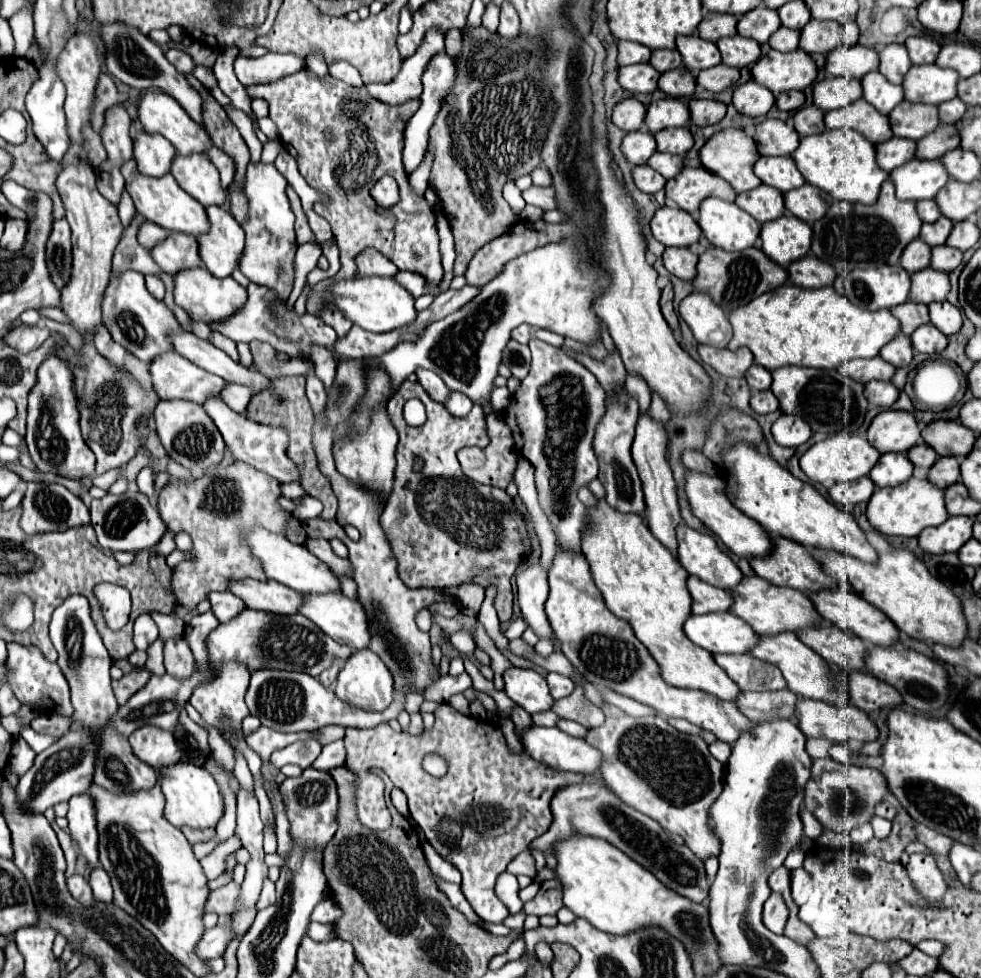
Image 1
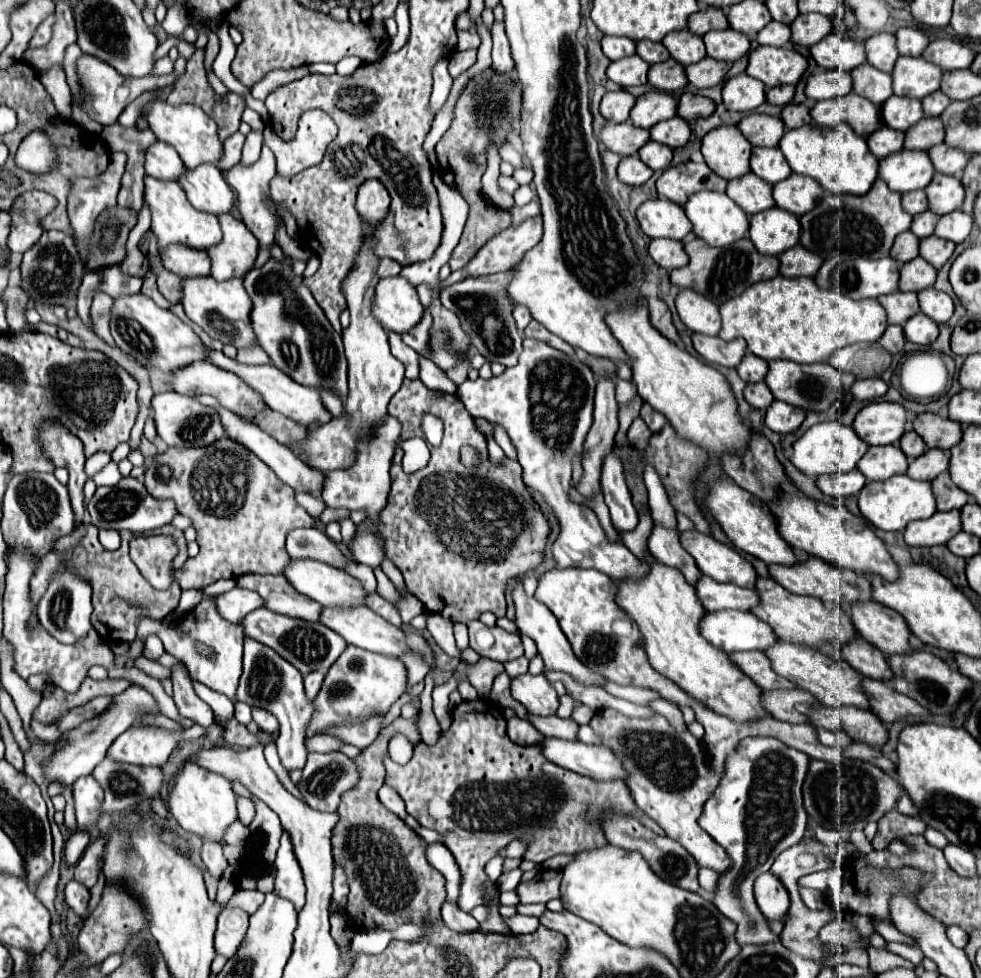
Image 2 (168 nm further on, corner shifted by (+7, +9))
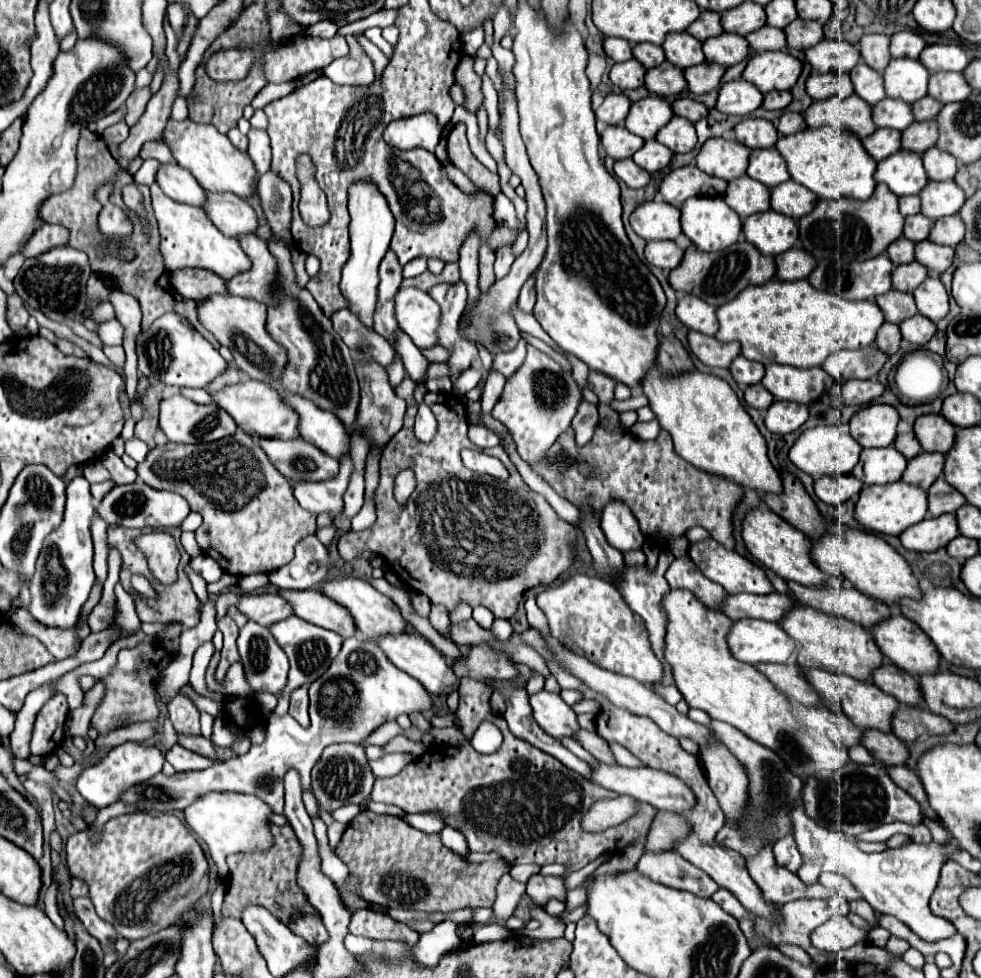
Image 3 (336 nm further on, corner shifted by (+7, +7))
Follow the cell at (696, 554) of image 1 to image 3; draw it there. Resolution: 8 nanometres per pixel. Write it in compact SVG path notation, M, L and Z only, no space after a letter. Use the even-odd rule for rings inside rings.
M704 540L704 542L696 542L696 544L690 544L690 550L688 550L692 562L698 566L698 570L718 582L728 594L742 594L742 592L750 592L750 594L770 594L774 592L770 580L766 578L764 570L754 566L750 560L742 558L738 552L734 550L726 550L722 544L718 544L716 540Z

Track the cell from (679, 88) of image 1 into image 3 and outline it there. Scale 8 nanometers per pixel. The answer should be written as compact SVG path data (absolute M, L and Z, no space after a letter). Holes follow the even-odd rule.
M670 62L654 66L646 72L646 88L656 96L676 96L684 90L684 72Z

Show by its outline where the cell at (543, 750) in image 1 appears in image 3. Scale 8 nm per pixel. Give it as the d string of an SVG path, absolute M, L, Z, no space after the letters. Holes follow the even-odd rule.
M604 762L600 764L594 764L592 766L592 782L604 786L606 790L614 790L618 794L628 794L632 796L634 800L638 802L646 802L658 810L666 810L666 812L674 812L674 814L680 814L680 812L686 812L686 810L692 810L694 804L696 804L696 796L694 792L678 778L678 776L672 776L664 770L656 770L656 768L626 768L626 766L608 766Z

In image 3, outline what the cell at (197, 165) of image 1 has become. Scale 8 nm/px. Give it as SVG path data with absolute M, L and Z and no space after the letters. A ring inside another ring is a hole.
M208 192L208 202L204 210L214 226L228 238L238 240L240 236L256 234L258 230L258 216L252 206L234 194L218 196Z

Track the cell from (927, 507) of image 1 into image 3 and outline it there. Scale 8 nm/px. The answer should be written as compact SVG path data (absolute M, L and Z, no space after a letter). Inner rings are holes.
M902 480L884 484L884 486L864 486L860 492L860 498L854 506L854 518L858 520L860 526L864 526L868 532L892 534L892 536L898 536L908 526L922 522L922 518L926 518L926 514L928 514L926 492L922 488L914 488L912 484L906 484Z

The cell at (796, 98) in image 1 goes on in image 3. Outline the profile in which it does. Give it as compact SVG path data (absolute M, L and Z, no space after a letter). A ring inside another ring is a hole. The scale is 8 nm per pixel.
M768 92L764 96L762 108L766 108L766 110L784 110L790 102L792 102L790 92Z

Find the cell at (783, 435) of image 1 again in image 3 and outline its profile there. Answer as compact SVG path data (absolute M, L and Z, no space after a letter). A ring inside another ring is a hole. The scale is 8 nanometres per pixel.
M776 400L764 416L764 424L774 434L790 434L808 420L808 406Z

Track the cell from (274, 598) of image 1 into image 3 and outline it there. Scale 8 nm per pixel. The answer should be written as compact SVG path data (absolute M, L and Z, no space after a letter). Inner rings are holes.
M280 590L280 594L290 600L294 614L304 618L306 622L334 630L336 634L350 638L356 634L356 624L348 608L342 608L338 602L322 596L314 590Z

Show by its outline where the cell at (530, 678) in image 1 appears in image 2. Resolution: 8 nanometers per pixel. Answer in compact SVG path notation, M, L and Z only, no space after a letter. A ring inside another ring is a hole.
M522 674L512 678L510 684L512 698L518 700L530 714L536 716L550 716L558 708L558 694L552 688L552 684L542 676L532 676L532 674Z

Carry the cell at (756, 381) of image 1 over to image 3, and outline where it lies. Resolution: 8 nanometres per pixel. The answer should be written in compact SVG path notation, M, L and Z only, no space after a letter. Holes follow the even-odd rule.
M736 356L730 364L730 374L732 378L742 386L750 386L750 384L758 384L764 376L764 366L760 362L754 362L754 360L748 360L744 356Z

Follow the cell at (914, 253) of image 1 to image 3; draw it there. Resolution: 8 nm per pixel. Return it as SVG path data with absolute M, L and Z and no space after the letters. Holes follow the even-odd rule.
M904 236L894 240L890 246L888 246L888 258L892 260L894 266L898 264L910 264L914 262L914 242L912 240L906 240Z

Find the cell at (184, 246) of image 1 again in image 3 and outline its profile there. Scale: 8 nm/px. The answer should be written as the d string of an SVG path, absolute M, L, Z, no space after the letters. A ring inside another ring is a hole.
M184 268L184 270L176 270L170 276L172 288L182 294L188 300L194 302L202 302L208 300L212 294L228 294L226 282L218 280L218 276L214 276L214 272L206 272L200 268Z

